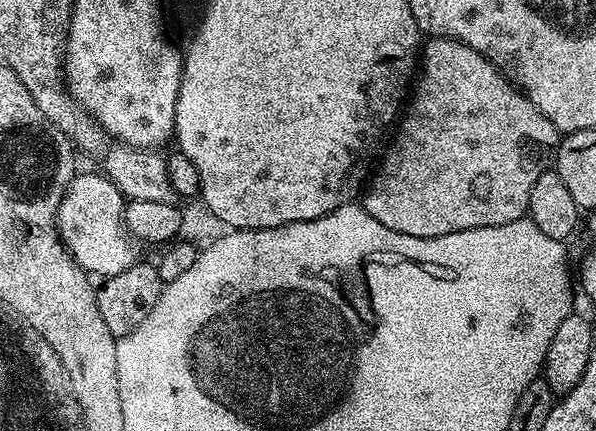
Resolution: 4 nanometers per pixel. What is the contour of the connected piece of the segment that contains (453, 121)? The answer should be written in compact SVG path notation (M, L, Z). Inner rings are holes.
M435 36L427 41L427 44L425 41L420 48L420 75L405 105L404 115L397 125L398 133L395 134L394 141L391 142L390 149L387 150L386 157L378 168L378 173L376 173L377 168L373 173L374 181L371 182L370 189L368 189L369 184L365 189L366 197L364 197L364 192L360 207L368 214L372 214L372 218L376 218L380 226L388 226L388 230L396 230L400 234L412 234L412 238L436 238L444 234L456 234L460 230L504 226L508 222L523 219L530 210L530 195L532 186L536 186L536 178L540 178L540 174L544 174L555 159L560 143L558 128L552 126L552 122L544 118L540 110L536 110L536 106L526 97L525 92L519 90L507 77L503 76L487 56L472 50L472 46L468 46L463 40L456 40L452 36Z

